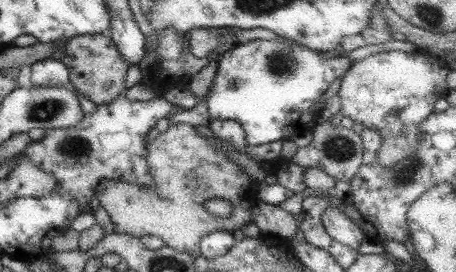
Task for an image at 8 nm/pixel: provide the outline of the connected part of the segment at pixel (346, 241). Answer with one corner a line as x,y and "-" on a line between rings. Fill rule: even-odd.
328,206
323,212
320,220
326,233
338,243
357,250
358,244
366,235
365,232
336,208

